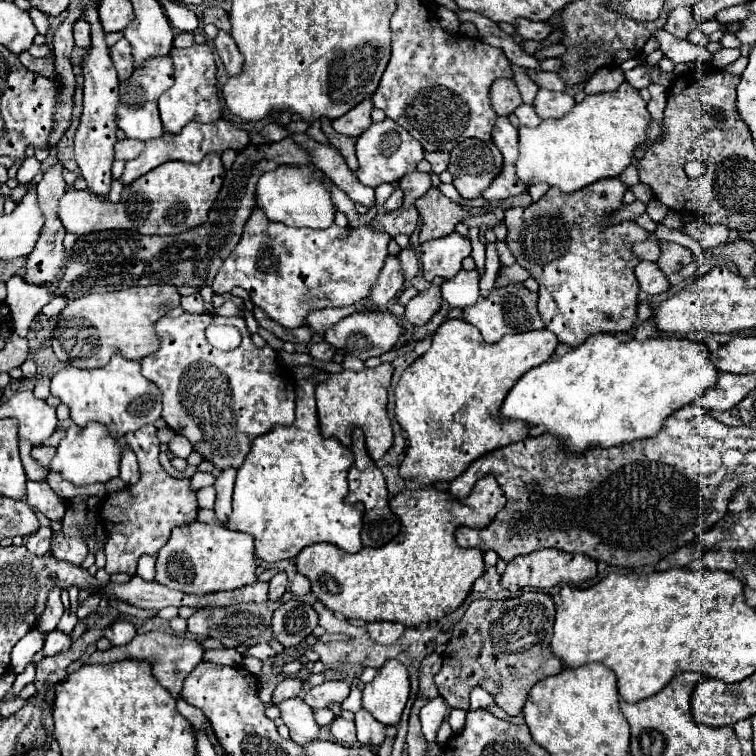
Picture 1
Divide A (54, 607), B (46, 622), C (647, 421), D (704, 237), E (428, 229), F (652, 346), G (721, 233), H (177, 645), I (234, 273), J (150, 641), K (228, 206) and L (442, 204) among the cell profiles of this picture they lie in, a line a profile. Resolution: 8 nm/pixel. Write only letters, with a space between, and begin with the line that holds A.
A B
C F
D G
E L
H J
I
K

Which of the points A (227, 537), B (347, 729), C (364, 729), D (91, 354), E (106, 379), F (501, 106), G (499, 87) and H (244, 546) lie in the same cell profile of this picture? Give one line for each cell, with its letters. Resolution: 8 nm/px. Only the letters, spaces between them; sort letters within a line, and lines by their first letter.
A H
B
C
D
E
F G

